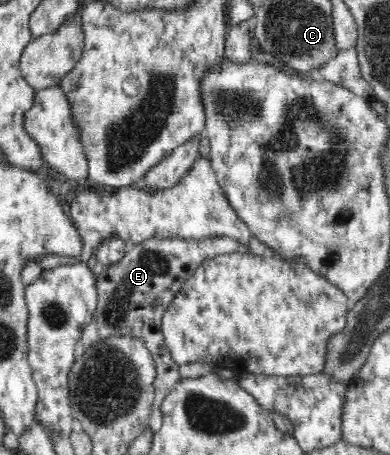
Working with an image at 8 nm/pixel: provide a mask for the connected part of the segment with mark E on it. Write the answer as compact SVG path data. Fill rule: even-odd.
M228 236L204 239L161 239L146 238L143 242L128 246L125 256L119 262L107 266L105 272L97 276L99 300L93 319L84 329L79 346L88 347L99 339L115 335L131 335L146 342L156 368L152 382L154 400L150 409L148 428L154 433L162 425L161 402L170 394L174 384L180 380L178 364L172 359L162 334L162 316L175 301L187 279L195 270L215 254L249 252L248 244Z

